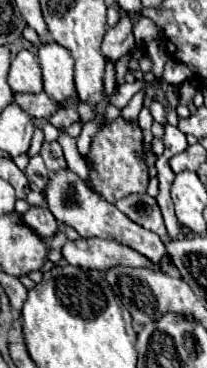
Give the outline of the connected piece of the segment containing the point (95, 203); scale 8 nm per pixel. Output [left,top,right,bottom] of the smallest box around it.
[45,169,167,265]

